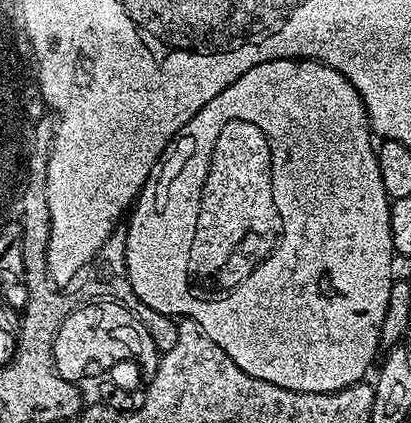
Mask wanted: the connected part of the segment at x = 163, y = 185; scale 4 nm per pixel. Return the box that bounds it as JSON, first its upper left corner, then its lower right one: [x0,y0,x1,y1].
[126,60,394,394]

